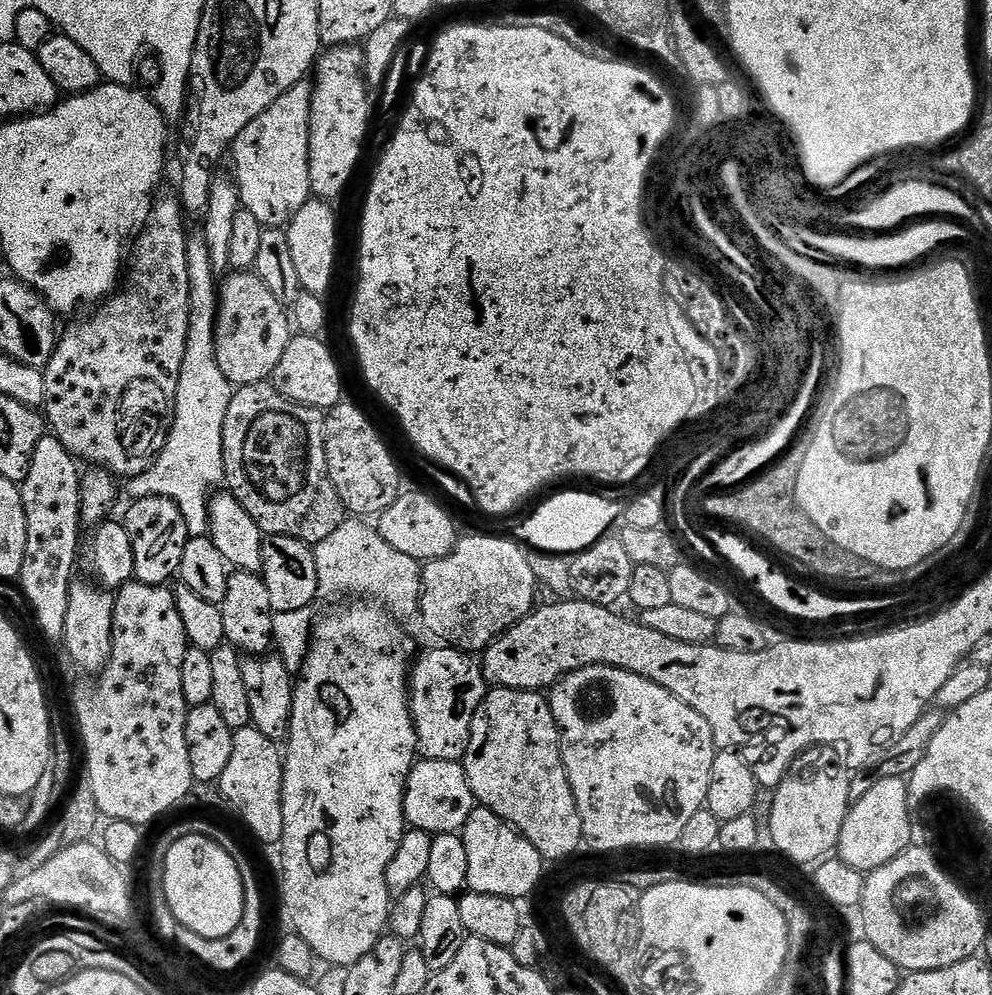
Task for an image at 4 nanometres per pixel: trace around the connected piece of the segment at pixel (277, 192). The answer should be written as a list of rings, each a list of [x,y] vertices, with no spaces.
[[[305,78],[300,80],[278,102],[274,102],[265,112],[258,114],[246,130],[230,149],[230,161],[236,171],[234,183],[243,208],[250,210],[258,222],[269,228],[284,228],[306,206],[308,200],[313,199],[312,187],[310,186],[310,118],[312,117],[312,86],[313,81]]]

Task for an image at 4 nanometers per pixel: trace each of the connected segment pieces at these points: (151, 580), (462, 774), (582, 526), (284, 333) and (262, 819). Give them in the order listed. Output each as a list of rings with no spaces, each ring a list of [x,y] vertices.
[[[155,496],[131,501],[127,505],[128,513],[122,517],[126,534],[130,534],[130,546],[134,546],[134,580],[138,584],[163,584],[177,579],[182,566],[182,550],[186,550],[186,542],[190,539],[186,530],[186,518],[182,518],[182,510],[170,502],[170,498]]]
[[[417,759],[404,791],[404,818],[408,828],[417,828],[433,834],[459,833],[475,807],[477,807],[476,795],[470,790],[470,782],[466,778],[466,770],[461,761]]]
[[[560,492],[537,506],[536,513],[521,526],[519,539],[529,549],[538,548],[534,550],[544,554],[575,554],[605,539],[609,535],[608,527],[621,516],[621,505],[604,496],[592,492]]]
[[[248,270],[233,271],[219,285],[218,293],[216,357],[222,374],[234,386],[267,381],[278,362],[282,362],[282,354],[286,354],[286,346],[294,335],[285,305],[270,294],[266,282]]]
[[[254,727],[237,728],[232,733],[234,750],[218,787],[227,807],[244,819],[244,824],[264,844],[279,845],[282,838],[282,778],[284,758],[277,741],[266,738]]]

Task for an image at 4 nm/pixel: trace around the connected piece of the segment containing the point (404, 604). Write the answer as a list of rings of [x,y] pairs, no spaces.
[[[346,518],[327,538],[322,538],[312,549],[314,566],[318,566],[318,582],[321,593],[336,596],[341,592],[348,598],[367,598],[377,605],[383,606],[397,621],[405,622],[415,617],[420,610],[420,591],[424,570],[421,561],[410,558],[410,554],[402,554],[402,550],[394,550],[386,538],[371,523],[360,518]]]

